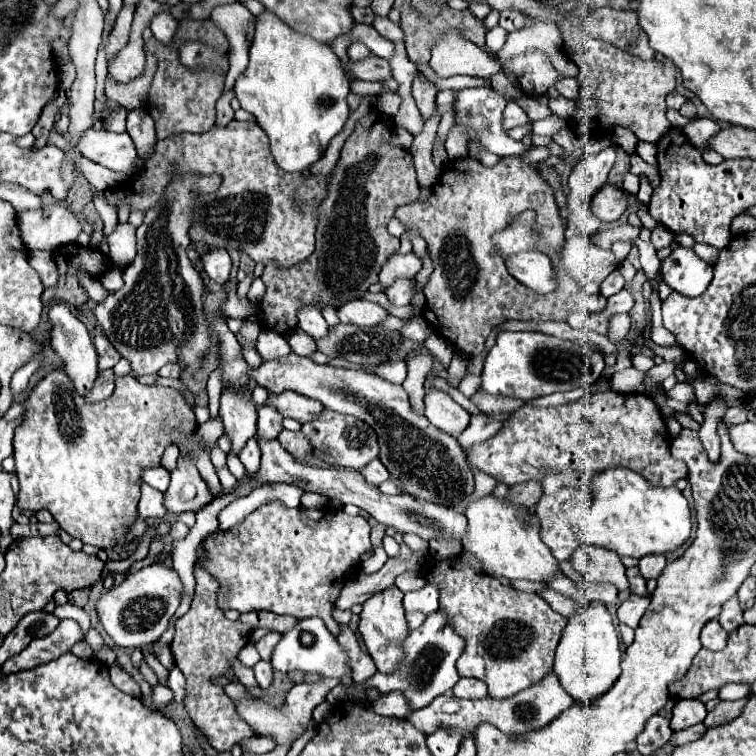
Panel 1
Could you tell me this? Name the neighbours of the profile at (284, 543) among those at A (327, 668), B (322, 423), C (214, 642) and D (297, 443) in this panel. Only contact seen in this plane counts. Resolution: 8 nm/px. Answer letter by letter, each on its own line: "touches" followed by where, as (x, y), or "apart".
A: touches (322, 621)
B: apart
C: touches (217, 586)
D: apart

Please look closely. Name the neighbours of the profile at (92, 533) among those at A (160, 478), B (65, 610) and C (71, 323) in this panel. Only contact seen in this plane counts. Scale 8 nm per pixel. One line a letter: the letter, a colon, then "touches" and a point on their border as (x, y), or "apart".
A: touches (144, 469)
B: apart
C: touches (71, 380)

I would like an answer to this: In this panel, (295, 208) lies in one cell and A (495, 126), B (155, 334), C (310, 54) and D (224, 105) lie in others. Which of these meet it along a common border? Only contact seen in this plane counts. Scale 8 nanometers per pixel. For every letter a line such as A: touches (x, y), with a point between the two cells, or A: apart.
A: apart
B: touches (193, 196)
C: touches (271, 154)
D: touches (225, 124)

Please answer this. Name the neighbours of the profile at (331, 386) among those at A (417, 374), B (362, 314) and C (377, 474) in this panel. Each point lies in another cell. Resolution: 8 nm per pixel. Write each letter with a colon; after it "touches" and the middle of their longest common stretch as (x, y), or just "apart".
A: touches (409, 401)
B: apart
C: touches (385, 467)

